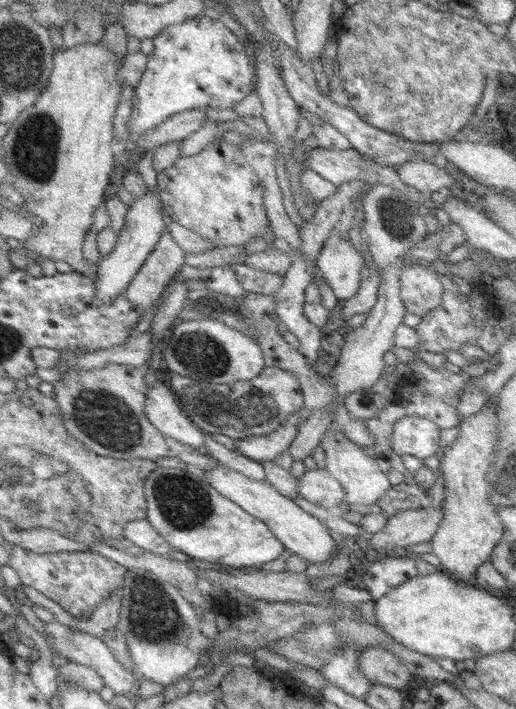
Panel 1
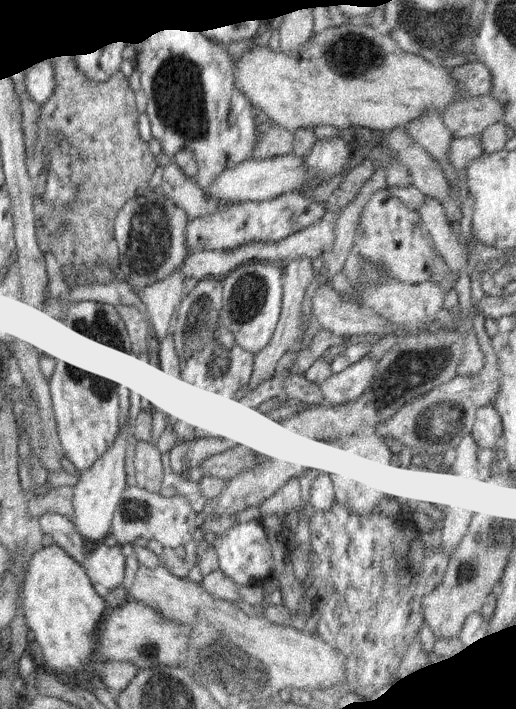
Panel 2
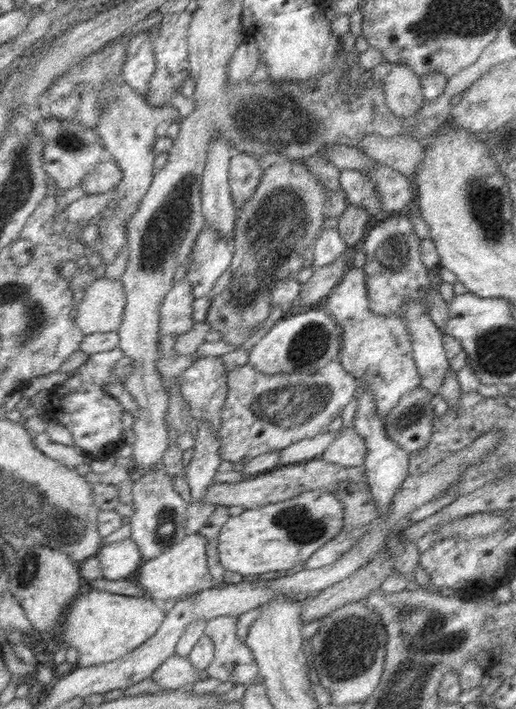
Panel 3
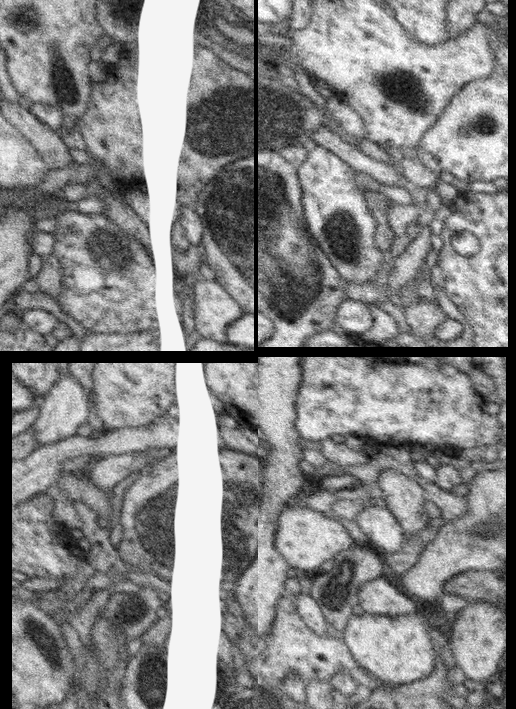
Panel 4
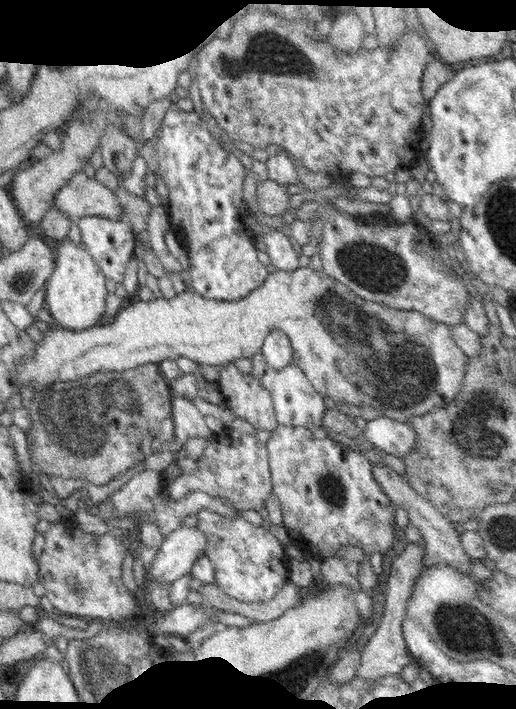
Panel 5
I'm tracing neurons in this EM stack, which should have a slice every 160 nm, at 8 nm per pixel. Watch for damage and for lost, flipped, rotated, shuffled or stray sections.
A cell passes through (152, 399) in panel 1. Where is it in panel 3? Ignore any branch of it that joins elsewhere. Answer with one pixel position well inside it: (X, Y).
(348, 450)

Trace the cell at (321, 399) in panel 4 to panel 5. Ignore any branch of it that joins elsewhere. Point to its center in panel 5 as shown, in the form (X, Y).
(205, 186)

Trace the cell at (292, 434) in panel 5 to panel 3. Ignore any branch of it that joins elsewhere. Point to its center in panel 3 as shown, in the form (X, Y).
(394, 271)

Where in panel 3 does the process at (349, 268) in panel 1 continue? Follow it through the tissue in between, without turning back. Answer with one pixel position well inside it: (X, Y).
(177, 310)

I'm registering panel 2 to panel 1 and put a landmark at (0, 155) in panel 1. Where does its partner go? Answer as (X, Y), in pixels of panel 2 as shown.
(356, 22)

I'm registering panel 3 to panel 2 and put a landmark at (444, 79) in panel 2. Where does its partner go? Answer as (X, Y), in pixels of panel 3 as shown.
(441, 91)

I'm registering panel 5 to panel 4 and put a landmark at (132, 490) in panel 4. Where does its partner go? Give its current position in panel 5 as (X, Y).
(126, 466)

